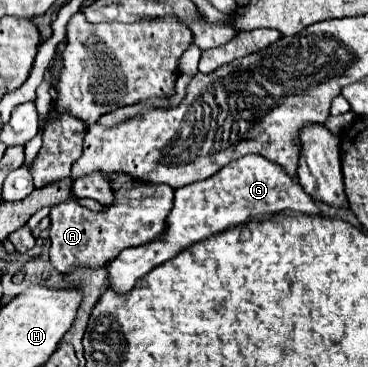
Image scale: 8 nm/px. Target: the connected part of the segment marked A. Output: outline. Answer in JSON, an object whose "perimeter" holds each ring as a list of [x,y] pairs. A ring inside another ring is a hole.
{"perimeter":[[[115,177],[115,205],[105,207],[103,213],[86,213],[74,200],[51,207],[51,265],[69,275],[77,265],[85,269],[99,269],[113,261],[123,249],[151,243],[163,235],[167,213],[173,205],[173,189],[169,185],[133,185],[129,177]]]}

